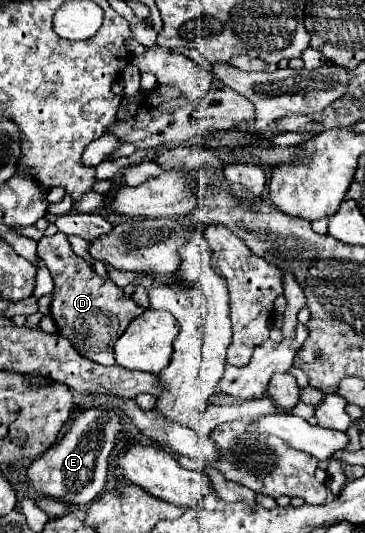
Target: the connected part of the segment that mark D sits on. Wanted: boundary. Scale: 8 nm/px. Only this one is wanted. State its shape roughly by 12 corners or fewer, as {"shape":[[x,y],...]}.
{"shape":[[66,234],[38,242],[54,280],[50,314],[84,358],[144,310],[76,256]]}

